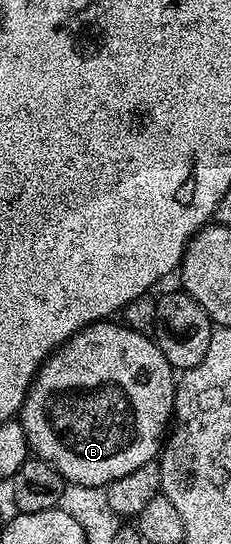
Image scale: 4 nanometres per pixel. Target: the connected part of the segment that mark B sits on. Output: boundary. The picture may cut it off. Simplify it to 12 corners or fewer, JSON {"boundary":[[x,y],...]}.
{"boundary":[[97,321],[38,369],[20,420],[72,485],[159,456],[176,370]]}

